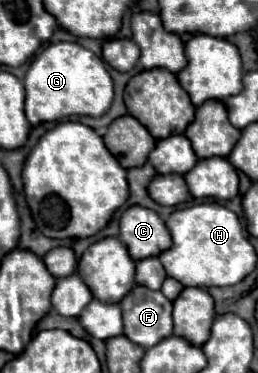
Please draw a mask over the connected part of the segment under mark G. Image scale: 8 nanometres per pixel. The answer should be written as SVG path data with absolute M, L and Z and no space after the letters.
M58 42L46 46L30 64L24 76L26 118L32 126L54 122L68 116L102 116L114 98L114 84L106 64L76 42Z

